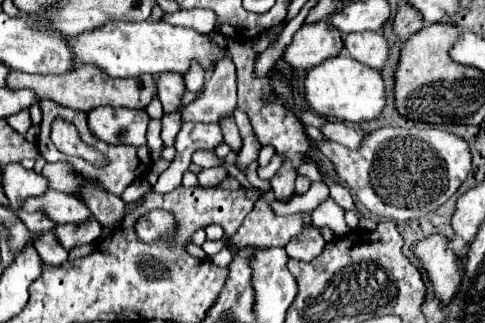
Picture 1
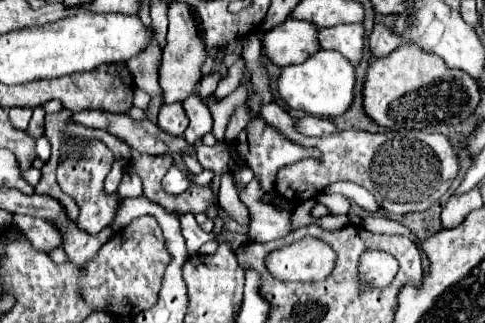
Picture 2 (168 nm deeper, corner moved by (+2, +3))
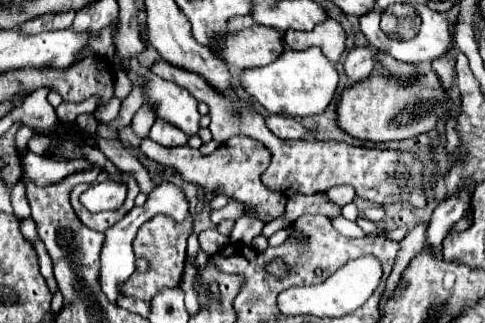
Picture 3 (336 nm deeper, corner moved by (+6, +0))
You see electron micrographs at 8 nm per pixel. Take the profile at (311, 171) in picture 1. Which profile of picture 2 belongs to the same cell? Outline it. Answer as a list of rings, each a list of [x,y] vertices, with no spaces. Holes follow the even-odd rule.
[[[337,182],[337,184],[331,184],[331,186],[327,186],[327,194],[343,194],[345,198],[353,200],[355,204],[359,204],[363,210],[369,210],[369,212],[377,212],[379,210],[375,198],[371,198],[361,186],[353,184],[353,182]]]

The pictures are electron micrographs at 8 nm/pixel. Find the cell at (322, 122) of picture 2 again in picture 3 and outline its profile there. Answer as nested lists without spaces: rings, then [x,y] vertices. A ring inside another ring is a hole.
[[[269,115],[269,117],[265,117],[265,125],[269,125],[269,129],[281,139],[305,139],[305,137],[309,137],[309,131],[293,117]]]

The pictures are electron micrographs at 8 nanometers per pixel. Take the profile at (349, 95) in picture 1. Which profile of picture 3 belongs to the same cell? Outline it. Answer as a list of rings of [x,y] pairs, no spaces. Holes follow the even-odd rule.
[[[309,47],[305,51],[285,49],[281,55],[283,57],[277,57],[277,61],[265,67],[243,69],[239,75],[241,87],[261,107],[265,107],[267,113],[279,113],[289,117],[307,117],[307,115],[323,113],[325,107],[331,103],[339,83],[339,75],[333,63],[327,61],[321,49],[317,47]]]

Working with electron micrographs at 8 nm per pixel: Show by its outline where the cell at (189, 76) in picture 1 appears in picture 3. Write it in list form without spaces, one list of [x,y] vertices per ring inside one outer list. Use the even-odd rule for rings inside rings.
[[[143,105],[135,115],[133,115],[133,121],[131,121],[131,129],[133,133],[139,137],[139,139],[145,139],[149,135],[149,129],[155,121],[155,113],[149,105]]]

